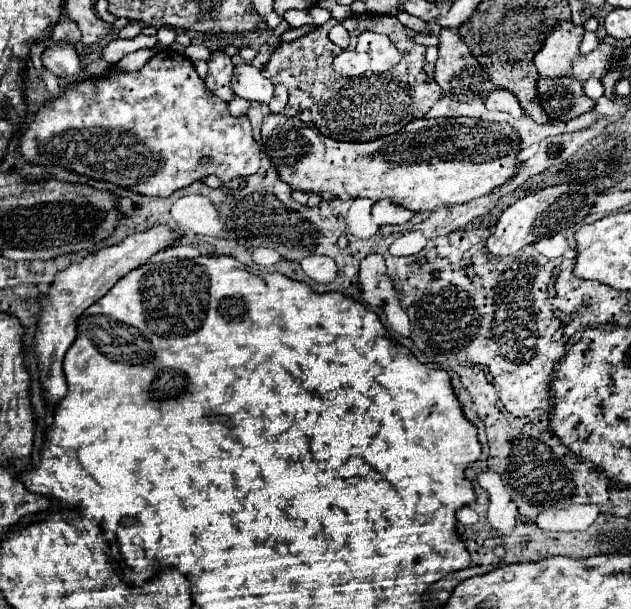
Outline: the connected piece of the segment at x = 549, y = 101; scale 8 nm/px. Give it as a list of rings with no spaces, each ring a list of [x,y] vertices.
[[[540,77],[538,95],[544,111],[552,121],[570,121],[594,107],[594,101],[584,95],[582,85],[574,77]]]

